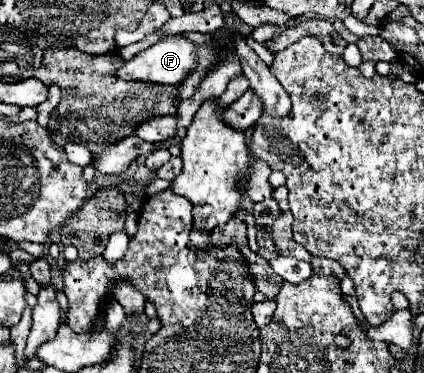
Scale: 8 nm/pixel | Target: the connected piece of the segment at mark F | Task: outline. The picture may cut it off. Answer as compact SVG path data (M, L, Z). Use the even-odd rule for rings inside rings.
M186 36L164 38L164 40L156 42L154 46L142 50L140 54L136 54L132 60L128 60L118 70L118 78L122 78L122 80L146 80L146 82L158 82L158 84L182 84L182 80L186 80L186 76L190 76L190 72L194 72L196 62L198 62L196 44L192 40L188 40Z

